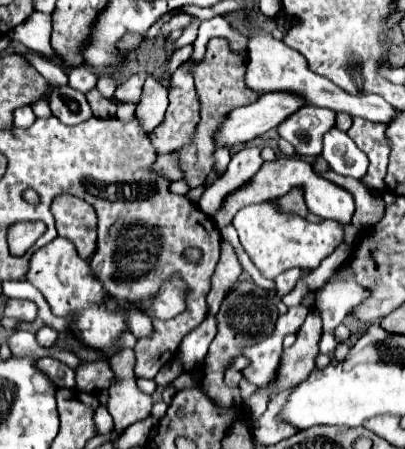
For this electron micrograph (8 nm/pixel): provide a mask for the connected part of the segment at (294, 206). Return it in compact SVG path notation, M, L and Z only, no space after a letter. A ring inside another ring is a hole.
M293 189L291 193L287 193L285 197L281 197L281 199L277 199L275 201L275 205L277 205L277 209L281 211L281 213L297 213L299 217L303 217L303 219L307 219L307 221L315 221L315 223L319 223L319 221L323 221L321 217L317 217L317 215L313 215L313 213L309 213L307 209L305 209L305 201L303 201L303 193L299 191L299 189Z

